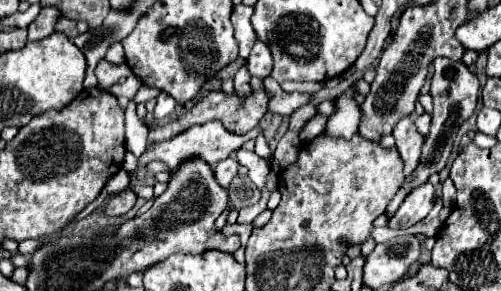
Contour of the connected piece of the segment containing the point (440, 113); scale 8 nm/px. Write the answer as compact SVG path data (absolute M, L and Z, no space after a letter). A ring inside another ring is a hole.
M436 58L434 60L434 76L432 76L432 84L430 84L430 94L432 94L432 100L434 100L432 128L430 128L430 134L426 136L418 168L410 176L406 176L404 184L400 186L400 190L396 192L392 202L386 206L386 216L388 218L400 208L402 200L406 198L406 194L410 190L414 190L416 186L424 184L430 174L436 174L436 172L440 172L444 168L444 164L446 164L446 160L448 160L448 156L452 152L452 142L456 138L456 132L458 132L460 124L464 120L468 120L472 116L472 112L476 110L478 90L480 90L478 78L462 62L452 62L448 58Z

